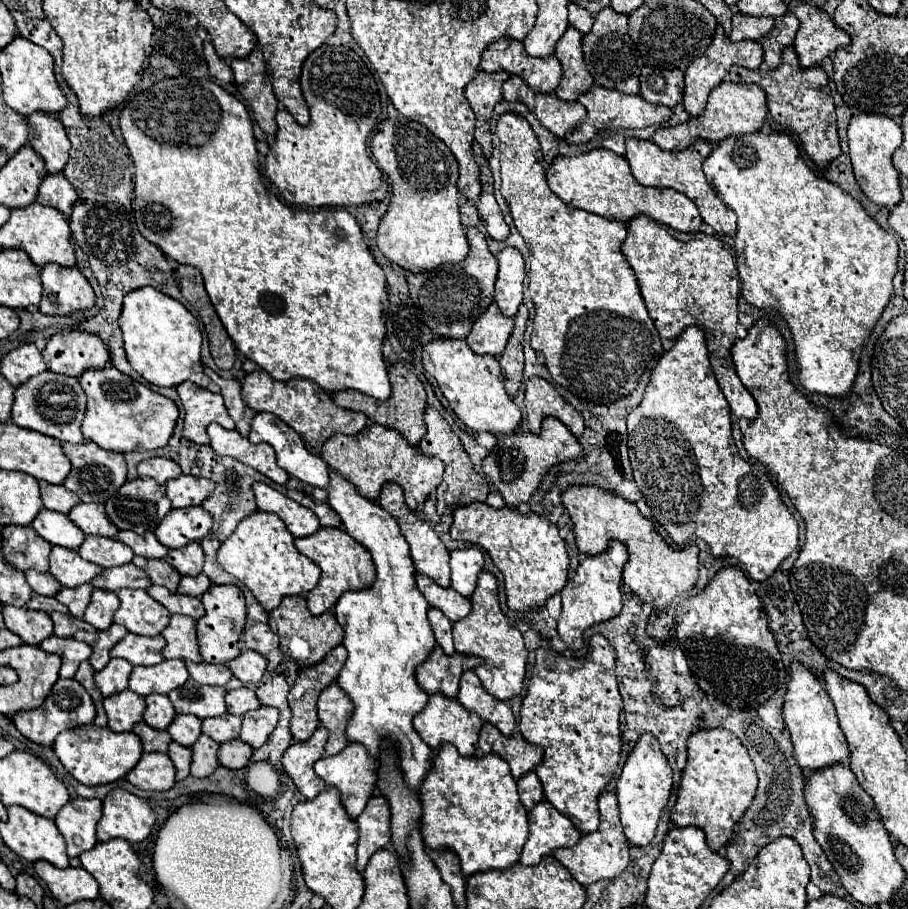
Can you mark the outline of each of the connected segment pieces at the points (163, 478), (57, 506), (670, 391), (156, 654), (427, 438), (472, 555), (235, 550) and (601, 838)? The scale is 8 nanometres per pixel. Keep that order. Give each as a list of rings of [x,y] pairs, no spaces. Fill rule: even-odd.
[[[152,457],[152,459],[144,459],[138,465],[138,475],[150,477],[160,485],[164,485],[168,479],[176,479],[178,475],[182,475],[182,469],[176,461],[170,461],[166,457]]]
[[[40,481],[40,491],[44,507],[58,513],[68,513],[74,505],[80,503],[80,499],[74,493],[70,493],[64,485],[52,485],[48,481]]]
[[[688,327],[654,367],[642,403],[628,415],[628,447],[636,485],[654,521],[668,533],[674,545],[688,545],[694,537],[704,539],[714,557],[736,559],[754,581],[774,575],[780,563],[798,547],[798,523],[782,503],[778,489],[770,483],[764,469],[758,463],[742,459],[734,445],[728,401],[708,363],[700,327]]]
[[[128,633],[120,643],[116,643],[110,651],[110,657],[122,657],[132,661],[132,665],[158,665],[164,649],[164,637],[142,637],[136,633]]]
[[[428,407],[426,413],[424,413],[424,421],[426,421],[426,427],[428,427],[428,433],[424,435],[424,439],[418,443],[418,449],[422,453],[428,453],[428,455],[434,455],[438,457],[440,461],[444,461],[446,465],[446,471],[444,471],[444,479],[442,483],[438,485],[438,515],[440,517],[446,517],[446,515],[452,515],[456,507],[464,507],[464,505],[472,505],[472,503],[482,503],[486,501],[488,497],[488,491],[490,491],[490,485],[488,481],[478,475],[472,467],[472,461],[468,459],[458,435],[450,429],[450,425],[440,417],[440,413],[434,409],[434,407]]]
[[[476,547],[464,551],[450,553],[450,569],[452,569],[452,589],[458,591],[462,597],[470,597],[476,589],[478,575],[482,573],[484,557],[482,551]]]
[[[256,511],[240,521],[236,531],[220,545],[218,563],[226,573],[244,583],[258,603],[270,613],[288,595],[306,595],[320,577],[320,567],[294,547],[294,537],[272,513]]]
[[[606,791],[600,795],[598,799],[598,809],[600,809],[600,827],[594,833],[582,835],[580,843],[576,843],[574,847],[566,847],[566,849],[556,849],[554,857],[568,867],[568,871],[574,875],[574,879],[580,885],[592,885],[596,881],[602,879],[614,879],[618,877],[628,863],[628,841],[622,833],[622,825],[620,825],[620,817],[618,817],[618,803],[616,803],[616,795]]]

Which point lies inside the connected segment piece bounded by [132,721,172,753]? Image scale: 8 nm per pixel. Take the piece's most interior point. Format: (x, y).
(154, 740)

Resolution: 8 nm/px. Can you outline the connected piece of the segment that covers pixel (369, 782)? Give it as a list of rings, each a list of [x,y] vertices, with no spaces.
[[[350,743],[340,753],[332,755],[332,757],[322,757],[314,765],[314,771],[326,781],[326,785],[336,787],[340,791],[340,801],[342,801],[350,819],[356,819],[364,811],[366,801],[374,793],[374,787],[376,787],[376,771],[374,769],[376,767],[370,761],[368,751],[358,743]]]

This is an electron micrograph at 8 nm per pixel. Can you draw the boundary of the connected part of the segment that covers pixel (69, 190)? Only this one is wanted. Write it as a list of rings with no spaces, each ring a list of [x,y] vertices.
[[[62,173],[46,175],[46,179],[42,181],[42,185],[38,189],[38,203],[54,207],[54,209],[62,211],[66,217],[72,213],[76,199],[78,199],[76,189]]]

